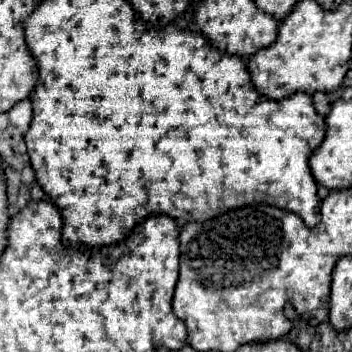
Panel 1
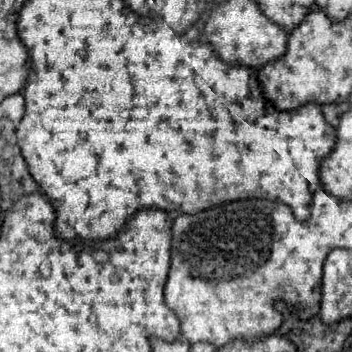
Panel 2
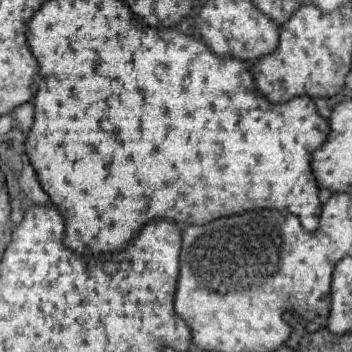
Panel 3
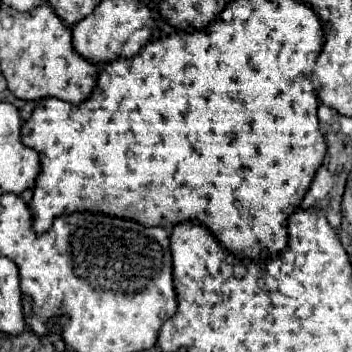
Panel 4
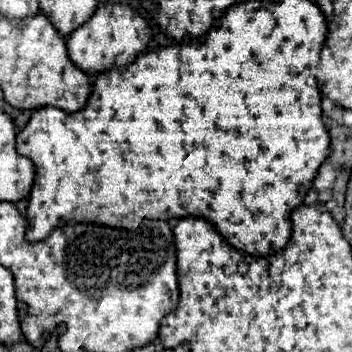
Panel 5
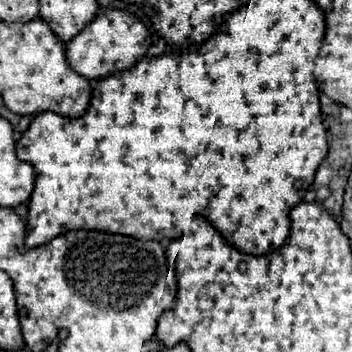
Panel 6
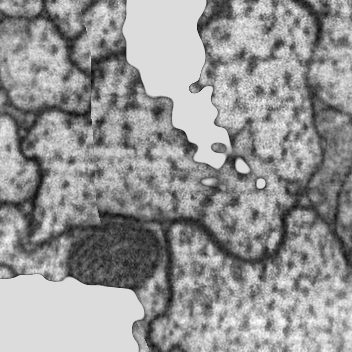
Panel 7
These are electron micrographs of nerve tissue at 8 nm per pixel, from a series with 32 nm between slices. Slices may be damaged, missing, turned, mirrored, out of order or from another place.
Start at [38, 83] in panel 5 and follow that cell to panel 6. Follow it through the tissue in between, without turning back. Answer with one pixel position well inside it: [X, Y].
[29, 65]

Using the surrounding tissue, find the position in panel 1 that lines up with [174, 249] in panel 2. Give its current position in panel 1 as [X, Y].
[183, 258]

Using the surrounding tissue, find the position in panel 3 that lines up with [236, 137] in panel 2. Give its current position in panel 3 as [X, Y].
[245, 146]

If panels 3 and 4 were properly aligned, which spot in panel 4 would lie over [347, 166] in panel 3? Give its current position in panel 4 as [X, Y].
[4, 166]

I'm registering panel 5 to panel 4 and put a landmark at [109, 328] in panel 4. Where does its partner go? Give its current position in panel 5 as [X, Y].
[113, 320]

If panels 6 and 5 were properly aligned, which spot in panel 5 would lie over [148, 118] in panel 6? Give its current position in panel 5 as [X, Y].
[147, 114]

